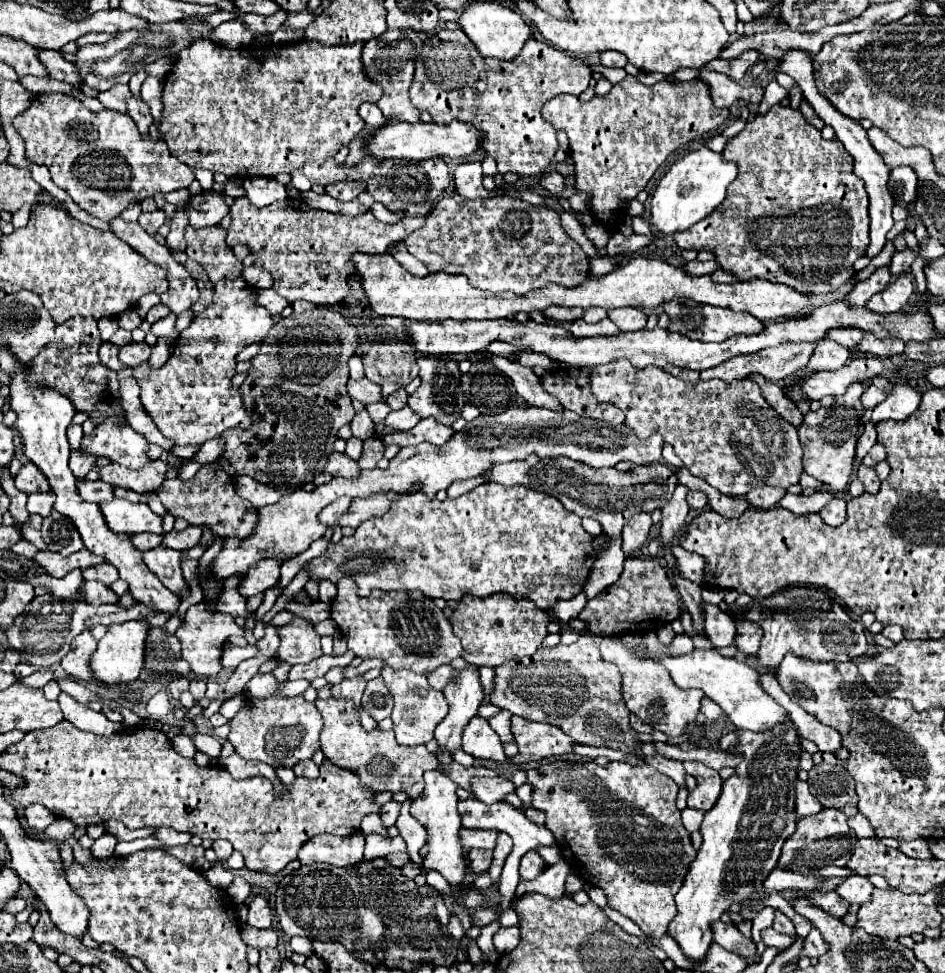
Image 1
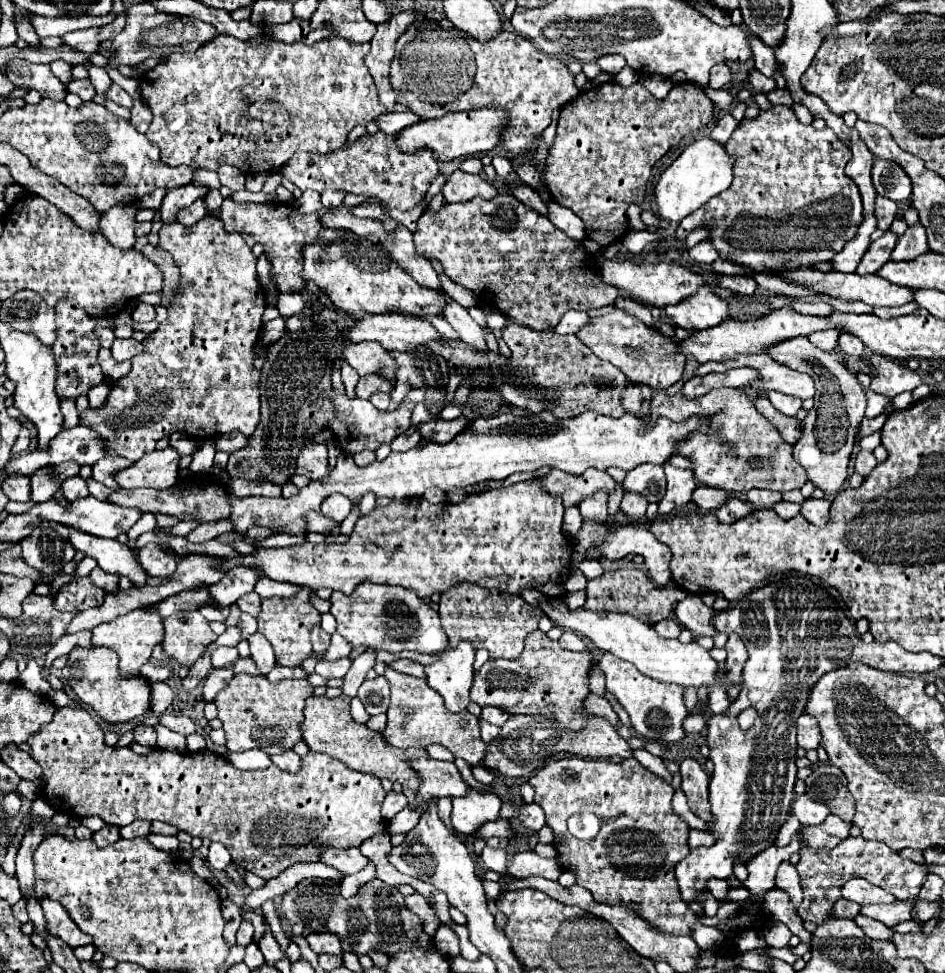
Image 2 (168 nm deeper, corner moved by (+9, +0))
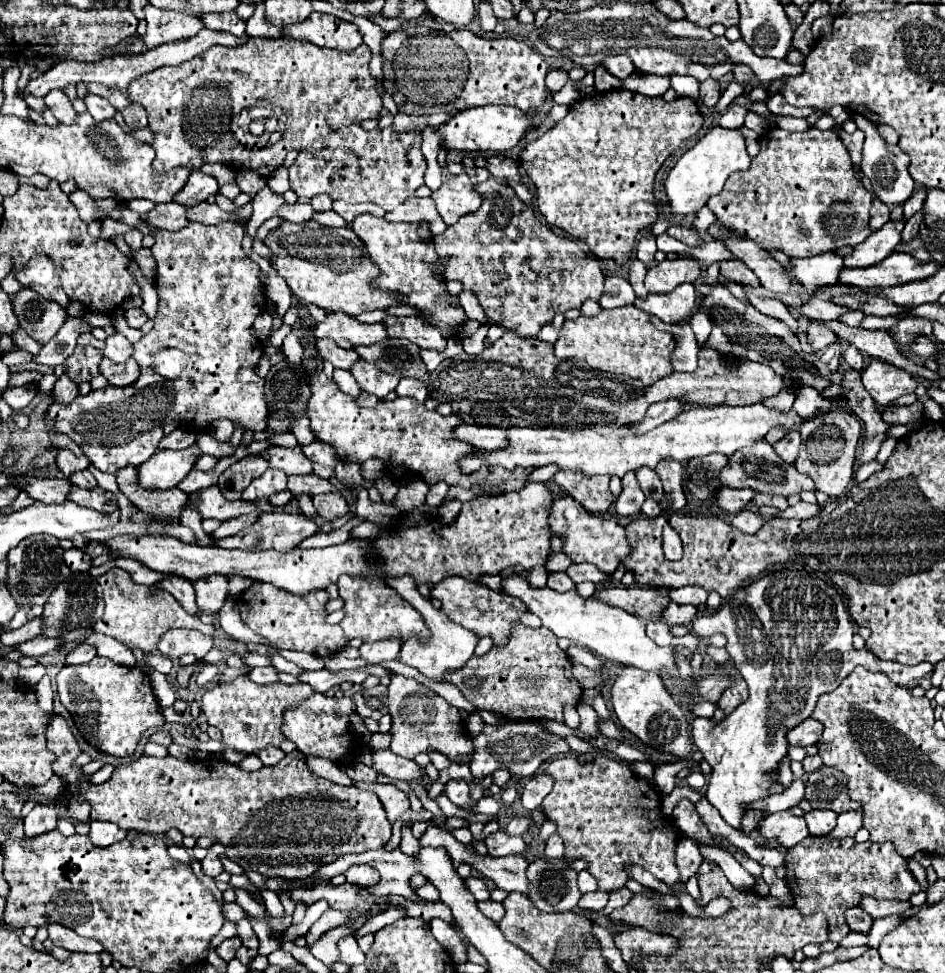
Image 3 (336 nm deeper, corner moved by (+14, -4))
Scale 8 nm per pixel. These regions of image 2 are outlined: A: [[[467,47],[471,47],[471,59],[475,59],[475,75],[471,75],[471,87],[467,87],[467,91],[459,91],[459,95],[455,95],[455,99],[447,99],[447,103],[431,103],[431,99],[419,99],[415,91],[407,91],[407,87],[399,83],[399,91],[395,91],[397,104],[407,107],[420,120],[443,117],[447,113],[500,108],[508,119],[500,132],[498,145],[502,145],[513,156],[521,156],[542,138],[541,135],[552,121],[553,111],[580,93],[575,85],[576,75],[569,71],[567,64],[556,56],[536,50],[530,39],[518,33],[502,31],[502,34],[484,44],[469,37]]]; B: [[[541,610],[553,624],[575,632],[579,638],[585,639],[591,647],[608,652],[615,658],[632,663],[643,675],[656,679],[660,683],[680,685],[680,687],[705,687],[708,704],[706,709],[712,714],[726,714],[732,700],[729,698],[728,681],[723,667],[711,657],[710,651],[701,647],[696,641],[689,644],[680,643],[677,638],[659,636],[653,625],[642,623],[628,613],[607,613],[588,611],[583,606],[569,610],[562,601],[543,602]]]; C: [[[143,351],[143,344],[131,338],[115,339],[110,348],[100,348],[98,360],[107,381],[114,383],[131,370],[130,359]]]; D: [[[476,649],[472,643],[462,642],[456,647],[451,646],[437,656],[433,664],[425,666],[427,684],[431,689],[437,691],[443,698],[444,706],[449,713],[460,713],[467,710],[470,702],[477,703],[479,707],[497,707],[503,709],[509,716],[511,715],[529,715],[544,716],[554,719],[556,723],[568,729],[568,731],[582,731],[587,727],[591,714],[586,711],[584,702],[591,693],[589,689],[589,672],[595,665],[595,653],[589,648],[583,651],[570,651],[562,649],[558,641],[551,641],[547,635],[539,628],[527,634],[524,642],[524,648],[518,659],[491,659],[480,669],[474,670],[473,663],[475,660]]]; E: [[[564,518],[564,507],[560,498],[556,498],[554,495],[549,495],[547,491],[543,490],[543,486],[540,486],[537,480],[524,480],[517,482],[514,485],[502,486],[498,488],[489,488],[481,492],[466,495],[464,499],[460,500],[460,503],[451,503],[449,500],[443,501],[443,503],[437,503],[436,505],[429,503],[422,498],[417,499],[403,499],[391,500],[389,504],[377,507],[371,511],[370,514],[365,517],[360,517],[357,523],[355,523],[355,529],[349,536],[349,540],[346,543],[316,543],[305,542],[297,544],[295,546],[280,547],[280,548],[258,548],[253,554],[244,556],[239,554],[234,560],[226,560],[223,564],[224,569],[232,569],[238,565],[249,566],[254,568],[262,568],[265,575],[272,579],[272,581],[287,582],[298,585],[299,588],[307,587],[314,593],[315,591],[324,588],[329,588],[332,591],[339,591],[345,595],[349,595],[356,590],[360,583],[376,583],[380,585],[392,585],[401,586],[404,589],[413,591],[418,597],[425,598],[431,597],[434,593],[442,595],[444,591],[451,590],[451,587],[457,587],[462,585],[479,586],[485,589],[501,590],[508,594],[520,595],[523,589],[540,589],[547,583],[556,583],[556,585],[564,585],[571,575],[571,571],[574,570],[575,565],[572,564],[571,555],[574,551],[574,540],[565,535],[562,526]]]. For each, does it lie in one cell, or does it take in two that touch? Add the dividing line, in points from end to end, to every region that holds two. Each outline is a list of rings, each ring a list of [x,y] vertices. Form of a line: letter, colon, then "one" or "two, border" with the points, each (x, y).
A: one
B: one
C: two, border (110, 348), (110, 353), (116, 360), (129, 360)
D: two, border (475, 671), (469, 692), (469, 698), (472, 701)
E: one

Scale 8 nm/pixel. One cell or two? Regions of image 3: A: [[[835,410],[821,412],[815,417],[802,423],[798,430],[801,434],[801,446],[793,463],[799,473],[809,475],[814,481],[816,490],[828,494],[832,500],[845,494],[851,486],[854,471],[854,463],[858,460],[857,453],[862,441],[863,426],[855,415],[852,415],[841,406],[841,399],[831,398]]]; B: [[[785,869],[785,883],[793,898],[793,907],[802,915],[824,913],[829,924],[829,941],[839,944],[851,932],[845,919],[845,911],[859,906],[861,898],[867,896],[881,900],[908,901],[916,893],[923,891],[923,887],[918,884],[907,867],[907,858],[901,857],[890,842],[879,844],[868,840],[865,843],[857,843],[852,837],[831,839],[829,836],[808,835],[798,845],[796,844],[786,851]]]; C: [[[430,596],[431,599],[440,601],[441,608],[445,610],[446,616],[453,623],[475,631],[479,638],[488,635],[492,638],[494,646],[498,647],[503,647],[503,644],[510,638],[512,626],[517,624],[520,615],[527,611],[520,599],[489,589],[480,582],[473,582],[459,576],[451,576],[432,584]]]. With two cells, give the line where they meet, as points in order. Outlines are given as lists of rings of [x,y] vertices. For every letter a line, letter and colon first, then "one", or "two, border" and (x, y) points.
A: one
B: one
C: one

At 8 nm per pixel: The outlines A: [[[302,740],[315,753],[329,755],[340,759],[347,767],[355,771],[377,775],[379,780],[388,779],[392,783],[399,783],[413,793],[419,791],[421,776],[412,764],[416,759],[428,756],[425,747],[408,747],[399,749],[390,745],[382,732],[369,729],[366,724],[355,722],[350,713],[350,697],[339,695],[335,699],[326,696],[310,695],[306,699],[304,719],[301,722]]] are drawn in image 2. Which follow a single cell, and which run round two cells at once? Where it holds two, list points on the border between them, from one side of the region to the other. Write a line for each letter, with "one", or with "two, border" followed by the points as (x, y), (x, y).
A: one

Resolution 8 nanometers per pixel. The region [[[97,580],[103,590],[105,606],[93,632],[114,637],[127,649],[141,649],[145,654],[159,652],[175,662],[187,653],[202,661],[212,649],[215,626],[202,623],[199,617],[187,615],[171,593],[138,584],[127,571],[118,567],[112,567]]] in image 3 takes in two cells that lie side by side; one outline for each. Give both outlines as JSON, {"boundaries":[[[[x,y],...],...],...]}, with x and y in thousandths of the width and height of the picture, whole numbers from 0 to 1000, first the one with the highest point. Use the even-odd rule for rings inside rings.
{"boundaries":[[[[119,583],[110,591],[103,593],[103,596],[109,606],[111,623],[108,634],[99,642],[98,650],[121,655],[134,667],[149,667],[153,672],[164,671],[167,658],[181,646],[195,645],[222,654],[228,653],[229,645],[225,641],[214,640],[211,634],[198,632],[181,609],[144,599],[131,585]]],[[[181,646],[167,658],[166,670],[185,680],[198,671],[203,671],[211,679],[214,679],[226,663],[224,656],[225,654],[207,647]]]]}

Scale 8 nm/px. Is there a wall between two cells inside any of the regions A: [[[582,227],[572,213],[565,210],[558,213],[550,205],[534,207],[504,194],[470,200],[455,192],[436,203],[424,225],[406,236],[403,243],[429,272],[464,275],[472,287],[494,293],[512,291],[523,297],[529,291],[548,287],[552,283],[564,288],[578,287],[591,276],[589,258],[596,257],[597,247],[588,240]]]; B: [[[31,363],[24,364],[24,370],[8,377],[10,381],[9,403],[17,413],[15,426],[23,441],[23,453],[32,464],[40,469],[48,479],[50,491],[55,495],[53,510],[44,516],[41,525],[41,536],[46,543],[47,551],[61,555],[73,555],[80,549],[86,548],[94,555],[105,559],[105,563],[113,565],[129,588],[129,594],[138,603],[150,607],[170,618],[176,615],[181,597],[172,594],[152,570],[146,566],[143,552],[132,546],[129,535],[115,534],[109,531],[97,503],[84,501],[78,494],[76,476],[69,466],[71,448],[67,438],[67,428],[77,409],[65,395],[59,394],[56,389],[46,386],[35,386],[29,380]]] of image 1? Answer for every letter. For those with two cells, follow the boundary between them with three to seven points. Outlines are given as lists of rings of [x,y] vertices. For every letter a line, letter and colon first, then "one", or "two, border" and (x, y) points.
A: two, border (559, 213), (559, 222), (563, 230), (582, 249), (588, 258)
B: two, border (53, 510), (57, 510), (71, 520), (84, 547)

